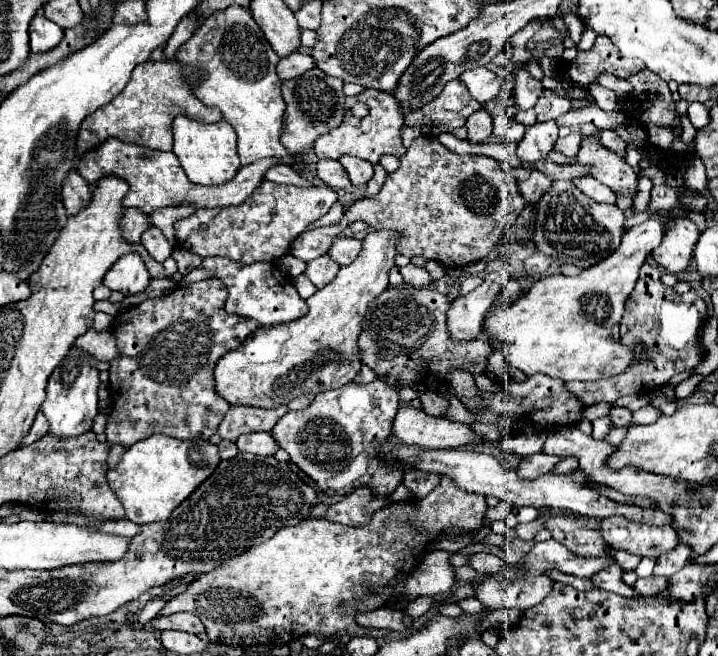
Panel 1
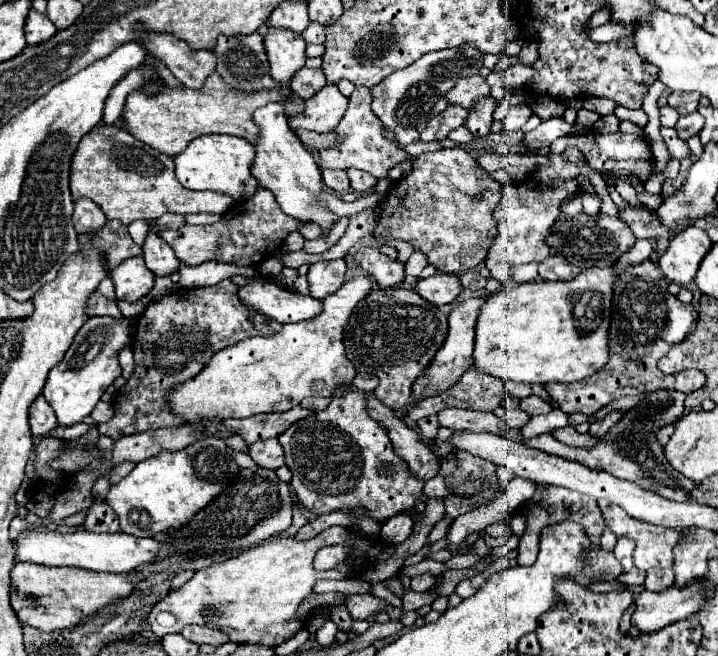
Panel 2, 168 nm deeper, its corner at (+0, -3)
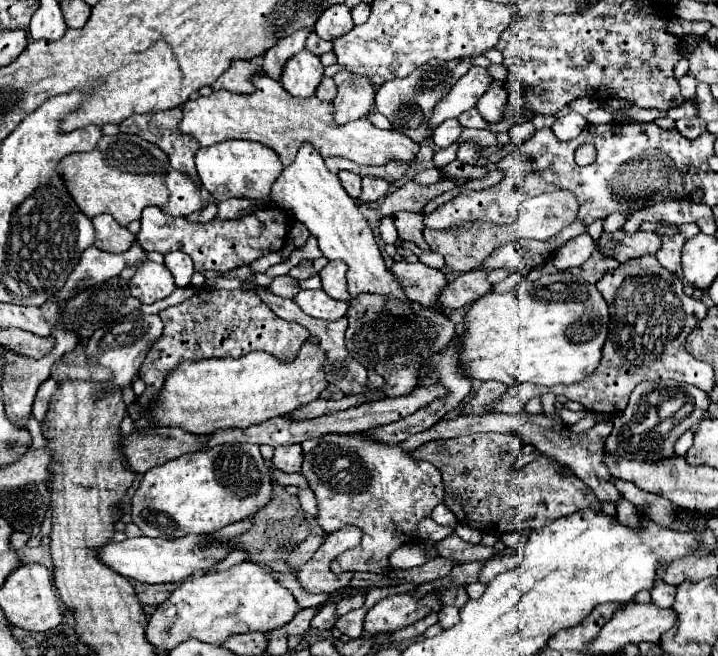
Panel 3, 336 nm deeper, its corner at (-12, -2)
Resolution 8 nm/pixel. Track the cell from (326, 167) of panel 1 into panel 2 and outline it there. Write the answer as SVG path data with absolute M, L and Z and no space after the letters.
M322 170L322 178L324 178L324 184L342 194L346 190L350 190L350 182L348 182L348 176L346 176L346 170Z

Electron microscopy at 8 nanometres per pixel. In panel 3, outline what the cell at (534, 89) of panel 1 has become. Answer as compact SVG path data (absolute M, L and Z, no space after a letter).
M524 121L524 123L518 123L518 125L514 125L509 129L509 137L512 143L516 143L518 147L520 145L524 145L526 141L528 141L528 137L532 137L532 133L534 133L536 129L534 129L534 125L532 125L532 121Z

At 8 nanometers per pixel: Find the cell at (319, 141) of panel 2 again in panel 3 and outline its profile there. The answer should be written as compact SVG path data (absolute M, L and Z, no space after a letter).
M266 75L254 77L252 81L256 85L256 93L252 95L214 91L210 97L186 101L182 105L184 119L180 123L180 131L196 137L202 147L216 145L228 139L248 139L264 143L266 147L278 153L284 167L288 167L294 161L300 149L298 145L304 143L310 143L322 157L344 157L358 165L384 165L386 161L412 163L418 155L420 145L400 131L394 129L382 131L374 127L366 117L348 121L344 125L336 125L332 103L320 101L318 97L296 99L288 95L278 81Z

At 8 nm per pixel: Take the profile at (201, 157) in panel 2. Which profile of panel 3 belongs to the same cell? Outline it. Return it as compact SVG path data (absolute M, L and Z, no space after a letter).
M222 141L212 147L202 147L196 153L196 169L202 181L202 187L210 193L210 197L220 203L232 197L246 197L256 201L266 201L270 197L272 181L280 175L284 165L276 157L276 151L262 143L254 141Z

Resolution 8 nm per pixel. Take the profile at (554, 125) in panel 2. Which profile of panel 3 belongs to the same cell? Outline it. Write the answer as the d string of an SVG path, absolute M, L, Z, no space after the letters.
M568 111L566 115L562 115L562 117L558 117L558 119L554 121L552 131L554 131L554 135L556 135L558 139L570 141L570 139L578 137L586 125L588 125L588 121L586 121L582 115L578 115L578 113L574 113L574 111Z

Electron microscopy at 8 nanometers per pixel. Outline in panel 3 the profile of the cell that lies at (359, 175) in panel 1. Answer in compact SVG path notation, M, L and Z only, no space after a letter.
M362 177L362 193L358 197L360 203L374 203L380 201L382 197L386 197L386 193L390 191L390 183L380 179L380 177Z

